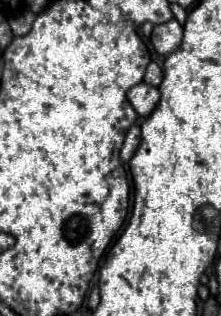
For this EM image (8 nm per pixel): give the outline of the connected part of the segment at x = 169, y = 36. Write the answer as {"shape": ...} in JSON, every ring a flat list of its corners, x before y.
{"shape":[[177,19,155,25,151,33,151,43,159,55,173,53,179,47,181,39,183,39,183,27,177,23]]}

